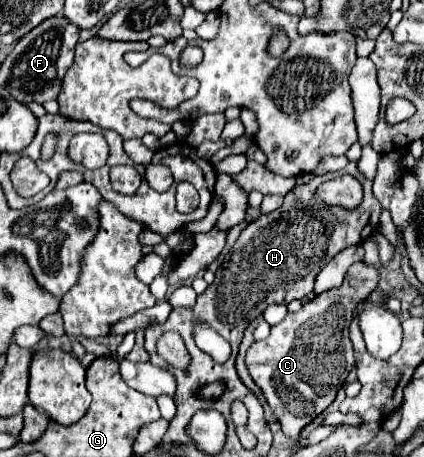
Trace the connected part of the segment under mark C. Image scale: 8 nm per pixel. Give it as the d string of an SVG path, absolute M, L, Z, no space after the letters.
M354 263L340 287L316 295L296 313L288 313L282 323L272 327L268 339L252 343L248 349L246 369L262 389L288 437L298 437L300 429L334 401L350 369L354 369L354 349L348 327L354 307L370 297L378 281L380 271L376 267Z

